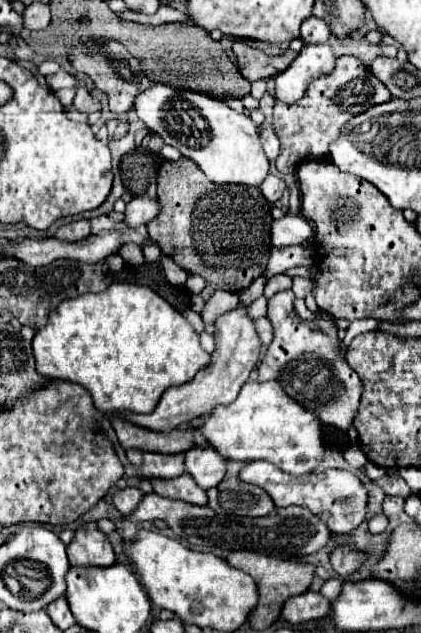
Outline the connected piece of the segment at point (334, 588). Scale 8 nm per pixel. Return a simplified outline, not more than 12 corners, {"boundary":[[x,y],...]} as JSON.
{"boundary":[[331,578],[325,582],[321,592],[335,600],[341,594],[345,580]]}

